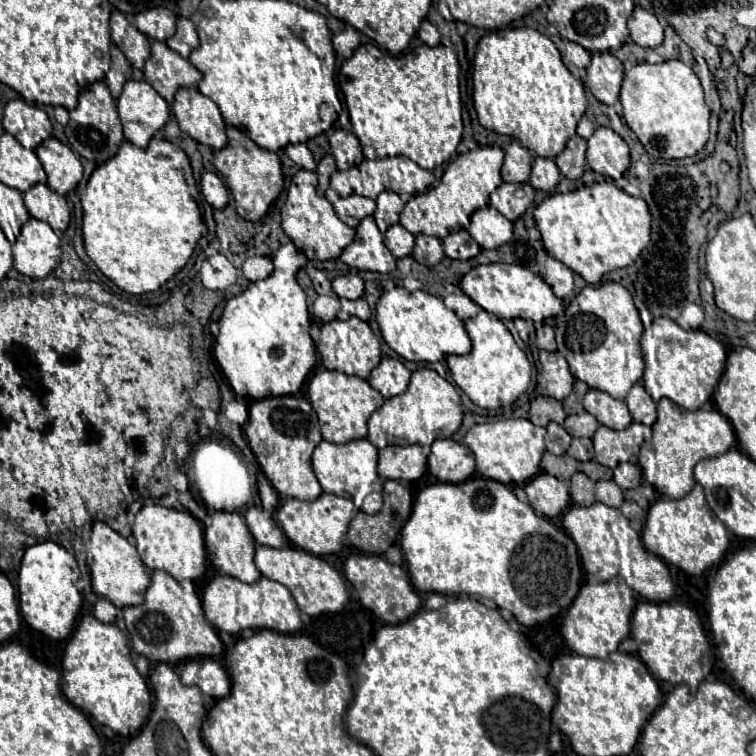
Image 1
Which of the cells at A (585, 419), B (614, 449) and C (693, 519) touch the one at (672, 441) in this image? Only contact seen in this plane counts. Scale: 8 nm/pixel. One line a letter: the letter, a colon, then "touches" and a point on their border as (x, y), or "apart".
A: apart
B: touches (645, 442)
C: touches (678, 498)

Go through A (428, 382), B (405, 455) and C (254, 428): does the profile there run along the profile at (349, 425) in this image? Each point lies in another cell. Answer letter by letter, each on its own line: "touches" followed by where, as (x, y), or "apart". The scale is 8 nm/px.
A: touches (370, 416)
B: apart
C: touches (316, 415)

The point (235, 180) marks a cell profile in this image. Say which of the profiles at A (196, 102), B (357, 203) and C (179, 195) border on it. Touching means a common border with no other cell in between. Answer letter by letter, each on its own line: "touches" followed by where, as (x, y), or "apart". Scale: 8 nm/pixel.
A: touches (226, 140)
B: apart
C: apart

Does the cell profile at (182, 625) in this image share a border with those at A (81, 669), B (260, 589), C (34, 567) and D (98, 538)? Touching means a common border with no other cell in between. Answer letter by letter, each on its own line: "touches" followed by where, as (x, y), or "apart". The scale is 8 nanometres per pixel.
A: touches (128, 641)
B: touches (210, 624)
C: apart
D: touches (138, 604)

